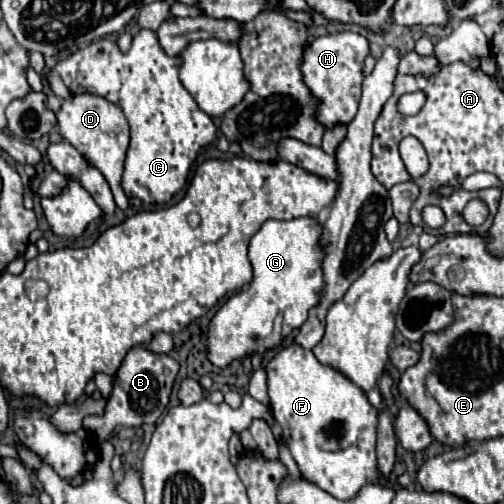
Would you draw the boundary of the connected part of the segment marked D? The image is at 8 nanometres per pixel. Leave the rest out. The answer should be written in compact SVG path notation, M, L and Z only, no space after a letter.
M90 93L70 95L62 103L62 109L58 113L58 125L60 125L60 135L70 145L74 145L106 177L116 205L120 209L126 209L128 197L122 191L120 179L122 179L122 167L124 167L124 157L126 157L130 137L128 137L128 123L122 109L98 95L90 95Z

